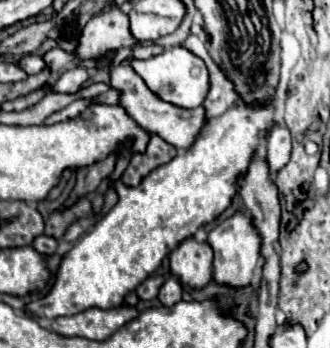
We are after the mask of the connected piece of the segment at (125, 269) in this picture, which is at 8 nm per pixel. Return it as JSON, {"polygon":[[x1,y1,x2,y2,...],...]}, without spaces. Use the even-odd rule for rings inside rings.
{"polygon":[[190,34,182,46,202,58,210,70,210,92,204,100,208,120,202,134,192,148,180,152,166,166,152,170,138,188,124,186,120,180,114,182,114,190,118,192,116,206,66,252,48,294,26,304,26,314,32,318,54,320,88,308,110,310,122,306,124,296,144,282,164,256,190,238,202,224,222,214,238,192,238,176,248,170,258,140,272,126,274,108,246,106,220,66,212,62,200,37]]}

